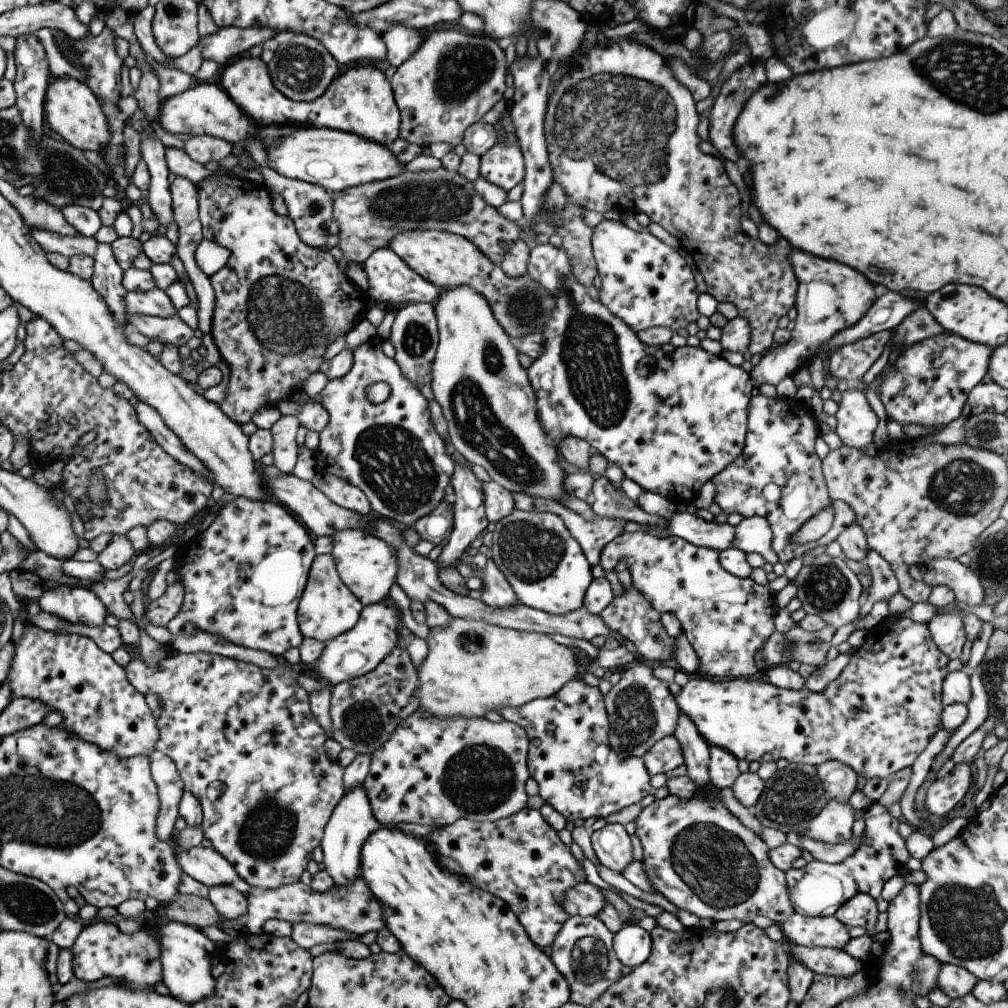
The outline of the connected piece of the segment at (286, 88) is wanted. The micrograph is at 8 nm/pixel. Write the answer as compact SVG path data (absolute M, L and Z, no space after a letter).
M295 34L280 39L280 46L267 65L268 74L276 90L288 99L304 102L314 101L322 94L326 94L332 80L338 78L338 69L338 62L322 42L306 34Z

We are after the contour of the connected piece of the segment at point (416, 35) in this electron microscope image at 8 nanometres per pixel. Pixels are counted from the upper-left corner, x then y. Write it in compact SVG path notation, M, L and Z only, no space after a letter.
M402 24L390 26L390 30L382 35L390 65L398 69L412 54L416 53L416 50L419 50L424 37L425 32L410 26L402 26Z

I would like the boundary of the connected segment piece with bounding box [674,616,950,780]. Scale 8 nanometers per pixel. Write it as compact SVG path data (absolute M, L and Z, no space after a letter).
M889 616L871 630L867 630L864 642L854 652L846 668L822 692L811 692L806 687L800 688L800 690L784 690L769 682L762 682L762 680L742 680L742 678L708 680L708 678L690 678L686 682L686 685L682 686L680 692L674 694L674 698L676 698L676 706L678 706L680 714L686 714L688 720L696 724L696 730L700 732L700 738L709 747L718 746L718 748L724 748L724 750L728 750L738 761L746 760L749 763L757 761L764 764L784 759L788 763L813 765L816 767L818 764L826 762L826 760L836 760L852 768L858 777L862 776L862 778L882 780L889 779L896 772L906 767L912 767L912 764L922 754L922 750L926 748L928 742L931 742L932 736L939 729L942 729L942 710L944 710L944 704L942 704L942 684L944 684L946 676L950 673L950 670L948 670L949 661L948 656L942 654L942 651L938 650L936 644L932 642L932 636L930 636L926 624L913 622L910 618Z

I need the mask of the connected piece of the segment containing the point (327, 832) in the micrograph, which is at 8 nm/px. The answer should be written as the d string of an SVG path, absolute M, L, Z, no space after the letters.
M362 785L348 790L328 820L321 840L324 868L336 886L350 886L358 878L361 866L361 851L368 836L382 828L374 818L368 796Z

